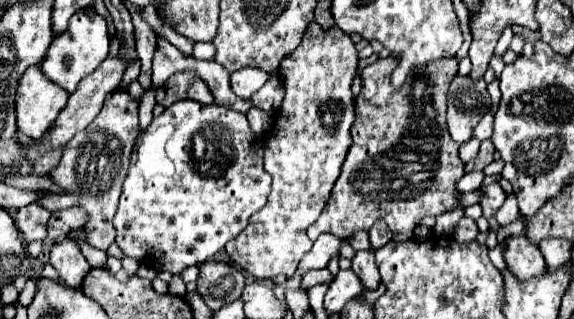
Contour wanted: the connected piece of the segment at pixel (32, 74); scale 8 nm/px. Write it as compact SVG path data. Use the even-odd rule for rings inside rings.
M30 66L16 90L16 124L28 138L38 140L66 106L68 92L50 82L40 66Z

